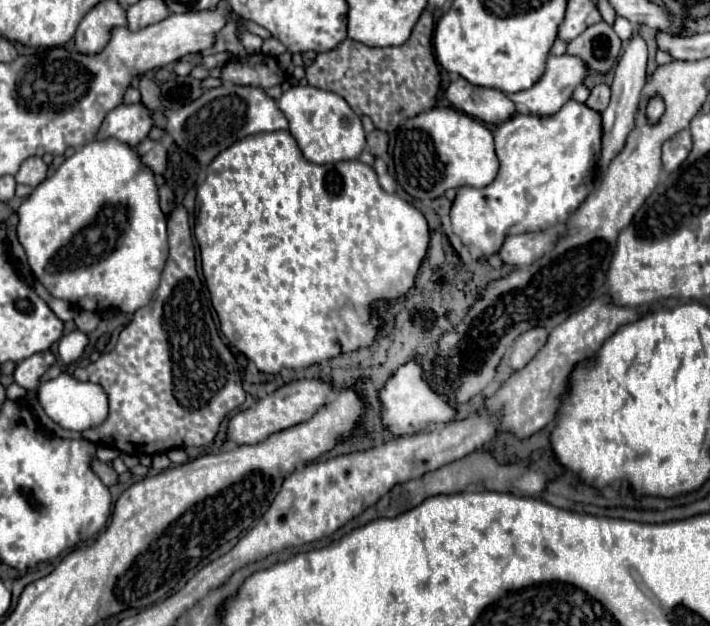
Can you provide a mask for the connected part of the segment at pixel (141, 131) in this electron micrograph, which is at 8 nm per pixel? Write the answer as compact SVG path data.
M144 103L118 105L106 115L96 139L116 137L118 141L136 147L150 133L152 125L154 117Z

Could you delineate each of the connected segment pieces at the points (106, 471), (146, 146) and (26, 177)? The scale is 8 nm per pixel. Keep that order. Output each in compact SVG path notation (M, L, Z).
M94 459L94 461L92 461L92 469L96 471L96 475L98 475L108 487L114 485L114 483L118 483L118 473L112 469L110 463L102 463L102 461Z
M144 139L136 151L140 153L142 161L154 171L154 173L164 173L166 165L168 165L168 151L160 141L152 141L152 139Z
M30 157L22 163L20 171L16 173L16 183L38 187L46 179L46 171L48 171L48 167L40 157Z

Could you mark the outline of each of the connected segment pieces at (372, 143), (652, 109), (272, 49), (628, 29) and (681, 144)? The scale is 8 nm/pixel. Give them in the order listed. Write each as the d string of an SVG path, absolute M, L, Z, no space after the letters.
M372 131L366 135L366 141L368 141L368 151L372 155L384 155L386 149L388 149L388 135L382 133L382 131Z
M652 99L648 103L648 109L646 109L646 115L650 119L650 123L658 121L658 117L664 113L664 105L662 105L662 99Z
M270 37L270 39L266 39L264 45L262 45L262 53L270 55L270 57L278 57L278 55L284 53L284 45L282 45L278 39Z
M617 16L612 27L622 41L629 40L633 35L631 23L623 17Z
M678 131L674 137L670 137L664 145L662 145L662 163L666 171L674 171L678 169L678 165L688 157L692 149L692 137L690 133Z

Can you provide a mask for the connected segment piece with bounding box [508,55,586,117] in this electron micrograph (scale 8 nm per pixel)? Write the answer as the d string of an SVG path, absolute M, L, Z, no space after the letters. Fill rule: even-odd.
M548 57L544 75L526 91L508 95L516 103L518 113L554 115L570 97L576 85L586 79L586 69L578 57Z

